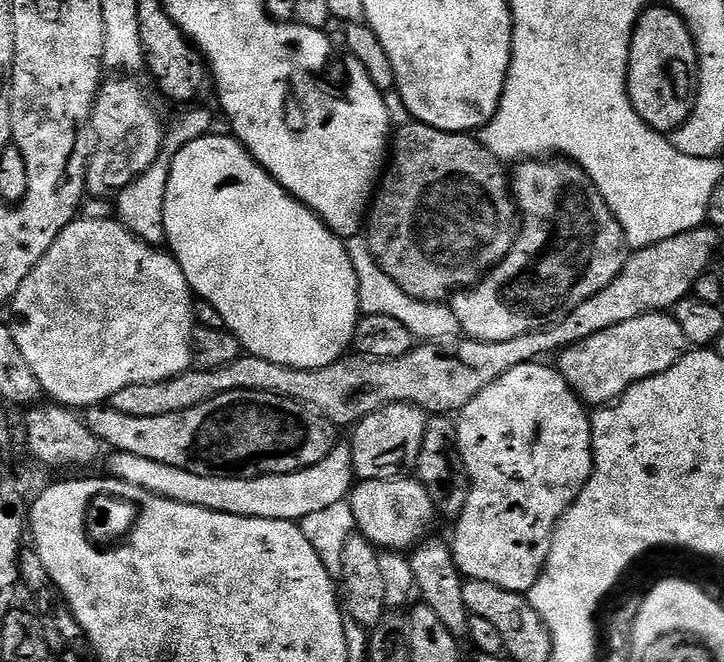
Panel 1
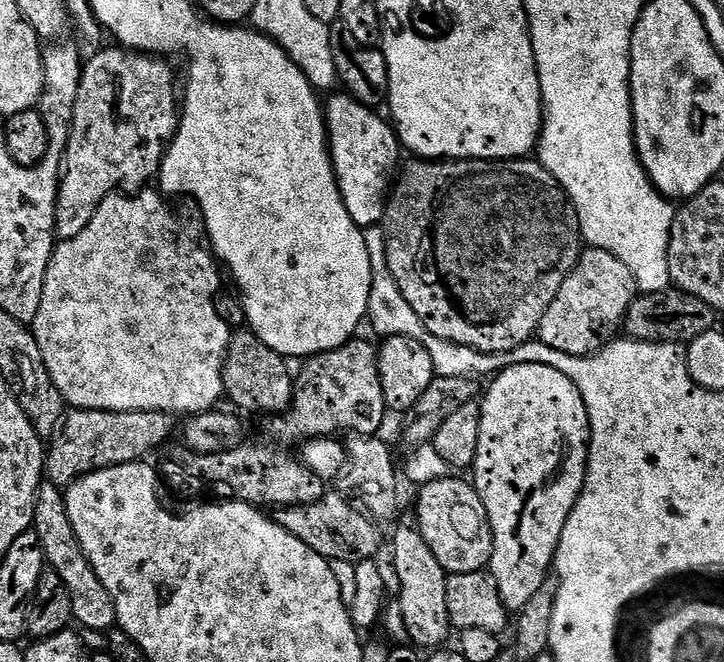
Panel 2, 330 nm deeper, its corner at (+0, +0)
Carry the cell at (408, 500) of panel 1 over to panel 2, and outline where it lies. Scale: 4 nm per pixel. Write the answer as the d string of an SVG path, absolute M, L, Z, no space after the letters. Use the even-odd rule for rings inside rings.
M449 476L421 485L417 492L417 527L445 573L483 571L492 561L493 540L486 529L484 507L475 485Z

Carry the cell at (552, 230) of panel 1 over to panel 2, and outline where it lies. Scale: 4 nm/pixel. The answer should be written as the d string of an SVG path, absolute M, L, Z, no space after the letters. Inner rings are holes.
M585 247L554 302L542 314L538 339L550 350L562 350L570 358L595 357L621 331L624 316L637 295L634 274L624 263L606 250Z

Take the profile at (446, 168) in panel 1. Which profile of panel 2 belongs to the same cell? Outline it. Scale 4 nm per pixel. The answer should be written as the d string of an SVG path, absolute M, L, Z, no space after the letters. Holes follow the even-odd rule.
M412 158L412 161L410 161L408 165L406 164L407 163L399 169L398 175L395 177L394 183L391 185L388 202L384 205L382 227L384 230L384 249L386 250L388 269L394 278L394 282L398 286L398 290L402 290L402 298L406 298L406 302L410 302L410 310L414 310L414 314L418 314L422 326L426 326L426 330L430 334L434 334L434 338L442 338L446 342L457 344L458 346L470 346L479 352L509 352L518 346L522 346L527 342L527 340L533 339L533 337L535 337L540 331L542 314L546 314L550 302L554 302L558 290L562 288L562 282L566 282L570 270L578 262L578 258L582 251L580 223L576 217L574 206L570 201L568 201L568 195L561 190L560 184L557 180L553 178L553 176L551 176L539 162L532 158L521 158L518 160L425 160L423 158Z

